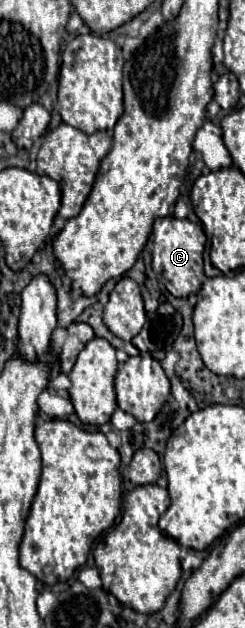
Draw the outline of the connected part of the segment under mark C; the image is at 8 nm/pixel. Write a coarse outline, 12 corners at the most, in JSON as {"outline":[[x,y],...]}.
{"outline":[[156,219],[152,269],[174,297],[202,287],[206,235],[188,219]]}

